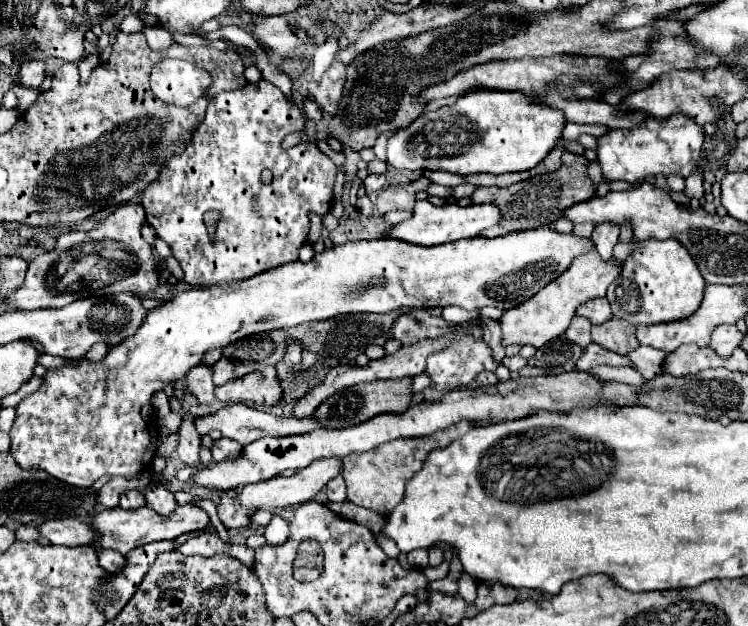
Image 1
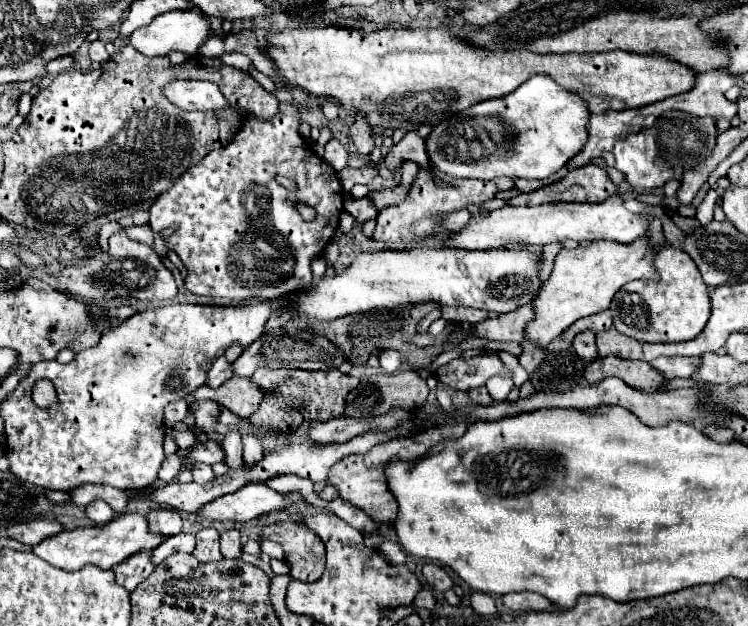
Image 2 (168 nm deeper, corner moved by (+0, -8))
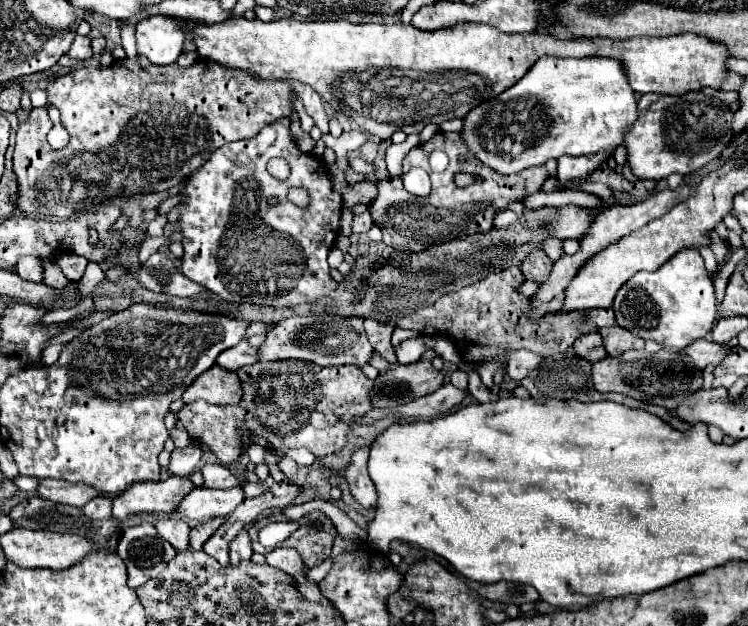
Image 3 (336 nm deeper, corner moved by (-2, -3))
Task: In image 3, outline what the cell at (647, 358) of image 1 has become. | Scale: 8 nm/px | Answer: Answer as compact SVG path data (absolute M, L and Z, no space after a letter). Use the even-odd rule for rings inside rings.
M700 338L698 342L694 342L686 348L686 354L694 360L696 368L702 370L708 364L720 364L730 354L730 350L732 350L732 346L728 346L728 344L716 344L712 340Z

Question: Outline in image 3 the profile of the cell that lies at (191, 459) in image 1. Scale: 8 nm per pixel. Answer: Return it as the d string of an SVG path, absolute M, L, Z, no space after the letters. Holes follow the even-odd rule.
M206 464L202 468L202 474L204 474L204 480L206 480L204 482L206 488L228 490L232 486L238 486L238 478L228 468L224 468L220 464Z

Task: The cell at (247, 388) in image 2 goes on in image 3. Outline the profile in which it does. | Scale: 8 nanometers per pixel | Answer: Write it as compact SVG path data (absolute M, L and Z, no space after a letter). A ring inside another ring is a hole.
M214 364L206 374L200 374L182 394L184 404L194 400L206 400L210 404L238 404L242 398L242 384L230 370L222 370Z

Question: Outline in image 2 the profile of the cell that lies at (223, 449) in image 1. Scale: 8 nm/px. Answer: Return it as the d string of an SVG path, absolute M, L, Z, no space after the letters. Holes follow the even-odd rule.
M206 441L206 443L194 443L192 453L188 455L188 459L214 465L214 463L224 461L226 455L224 455L224 449L222 449L222 445L218 441Z

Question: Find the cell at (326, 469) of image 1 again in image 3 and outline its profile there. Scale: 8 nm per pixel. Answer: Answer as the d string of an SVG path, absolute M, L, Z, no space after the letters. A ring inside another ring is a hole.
M234 486L230 490L210 490L210 488L194 488L188 492L174 512L190 520L210 520L216 516L228 516L234 512L238 504L244 502L242 486Z

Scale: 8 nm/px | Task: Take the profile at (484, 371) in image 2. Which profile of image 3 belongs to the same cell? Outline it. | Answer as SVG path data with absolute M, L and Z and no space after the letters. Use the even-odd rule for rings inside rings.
M516 350L514 354L506 354L508 356L508 376L512 380L522 380L530 374L530 370L538 368L540 362L544 360L544 356L534 354L530 350Z

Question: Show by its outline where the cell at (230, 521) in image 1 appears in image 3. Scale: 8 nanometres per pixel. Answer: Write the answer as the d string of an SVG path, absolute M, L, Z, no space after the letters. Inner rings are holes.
M242 530L238 538L230 544L230 564L236 566L240 560L250 560L250 556L252 556L250 538L248 538L248 532Z

